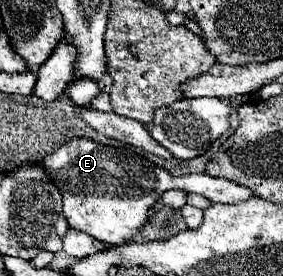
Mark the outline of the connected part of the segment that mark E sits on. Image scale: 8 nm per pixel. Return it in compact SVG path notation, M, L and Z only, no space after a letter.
M79 137L67 141L55 149L55 153L29 165L41 167L41 163L45 163L51 181L63 195L63 215L69 227L109 245L121 245L143 231L143 227L149 223L149 209L169 189L207 195L213 203L239 203L255 197L251 189L241 187L229 179L211 177L207 173L173 177L165 169L151 165L145 157L129 149L107 147Z

